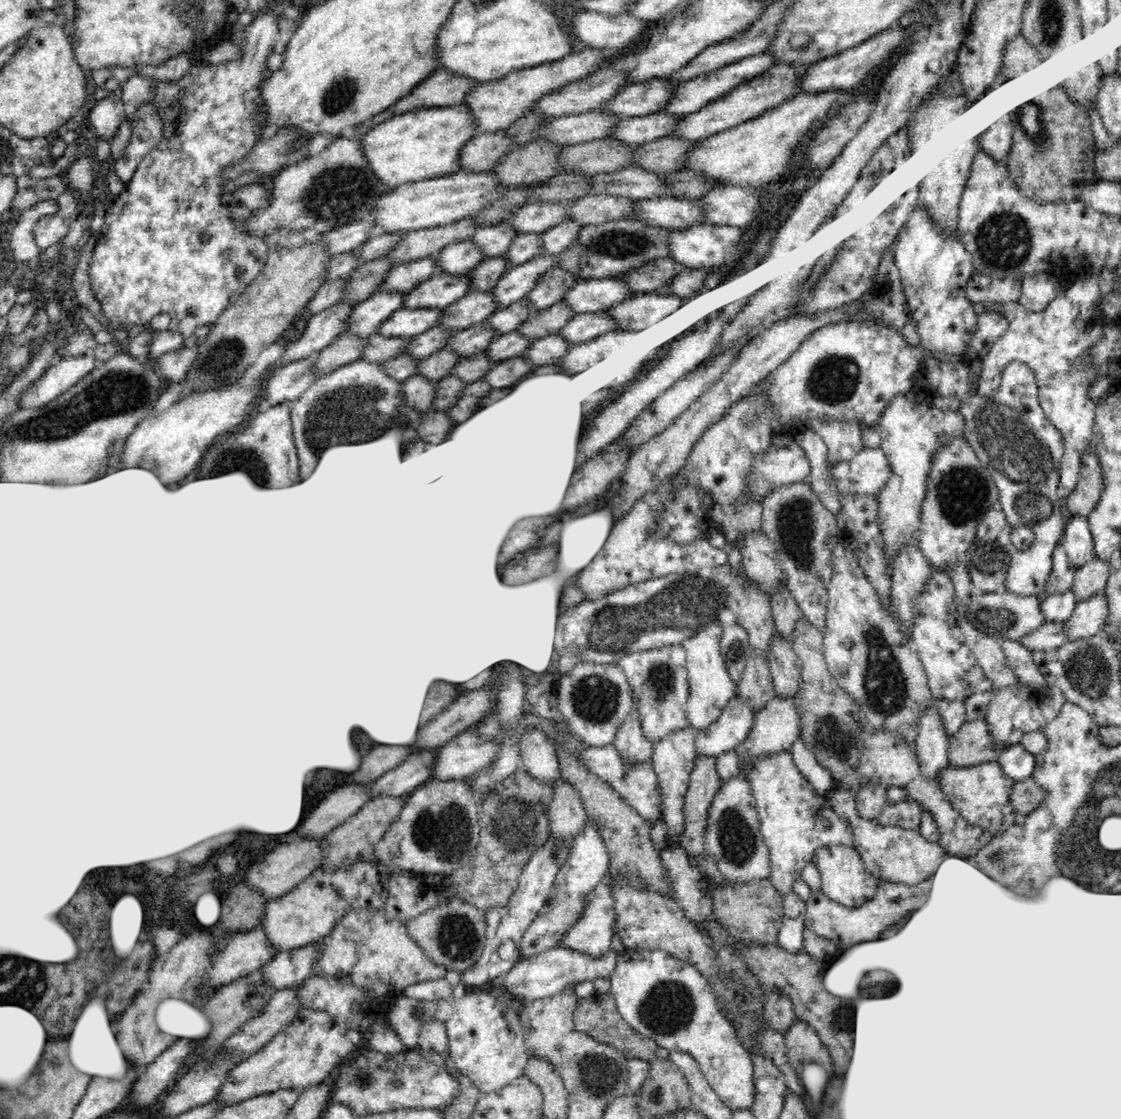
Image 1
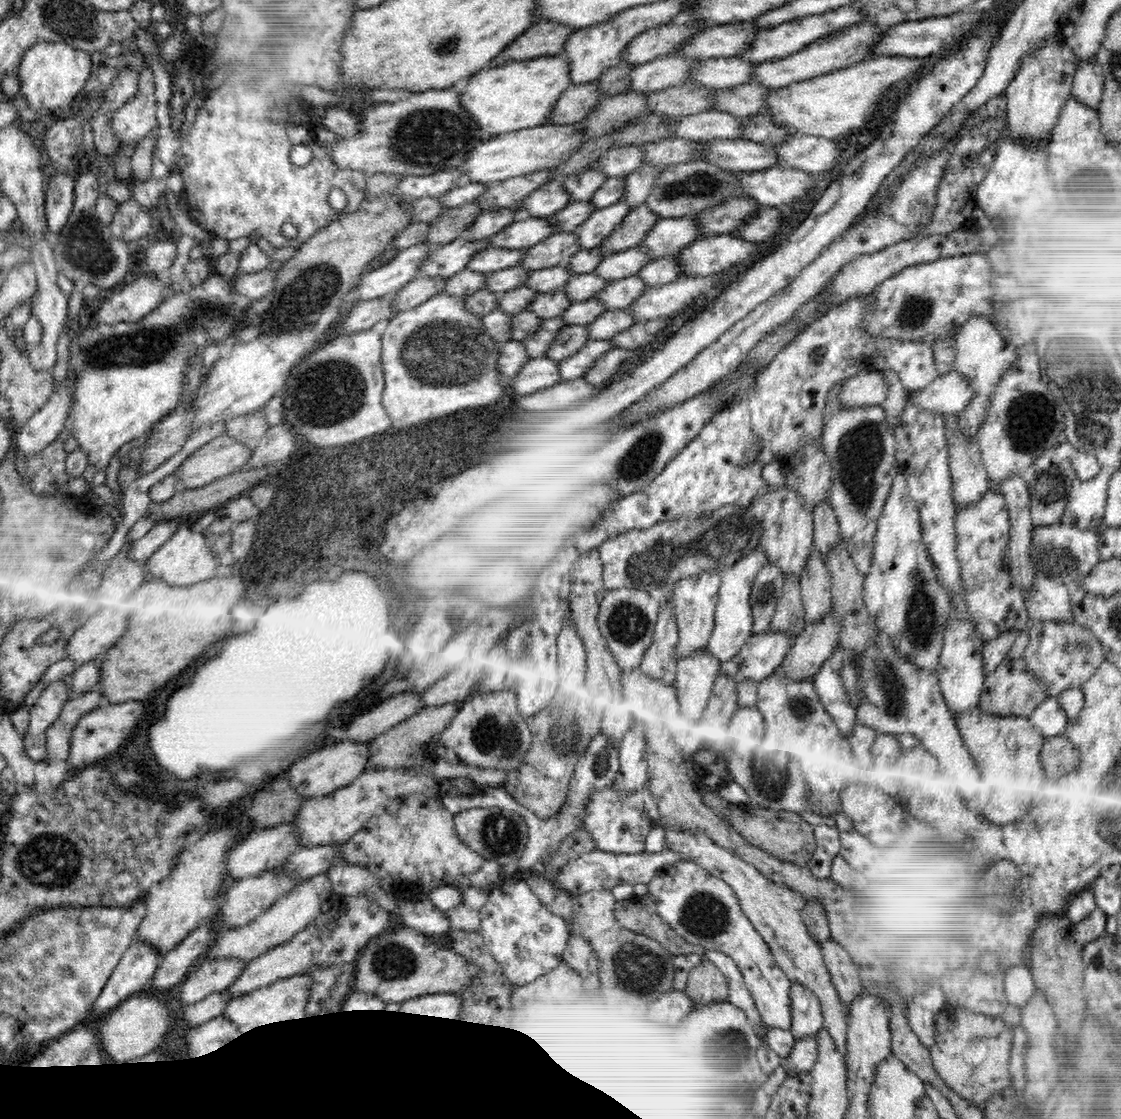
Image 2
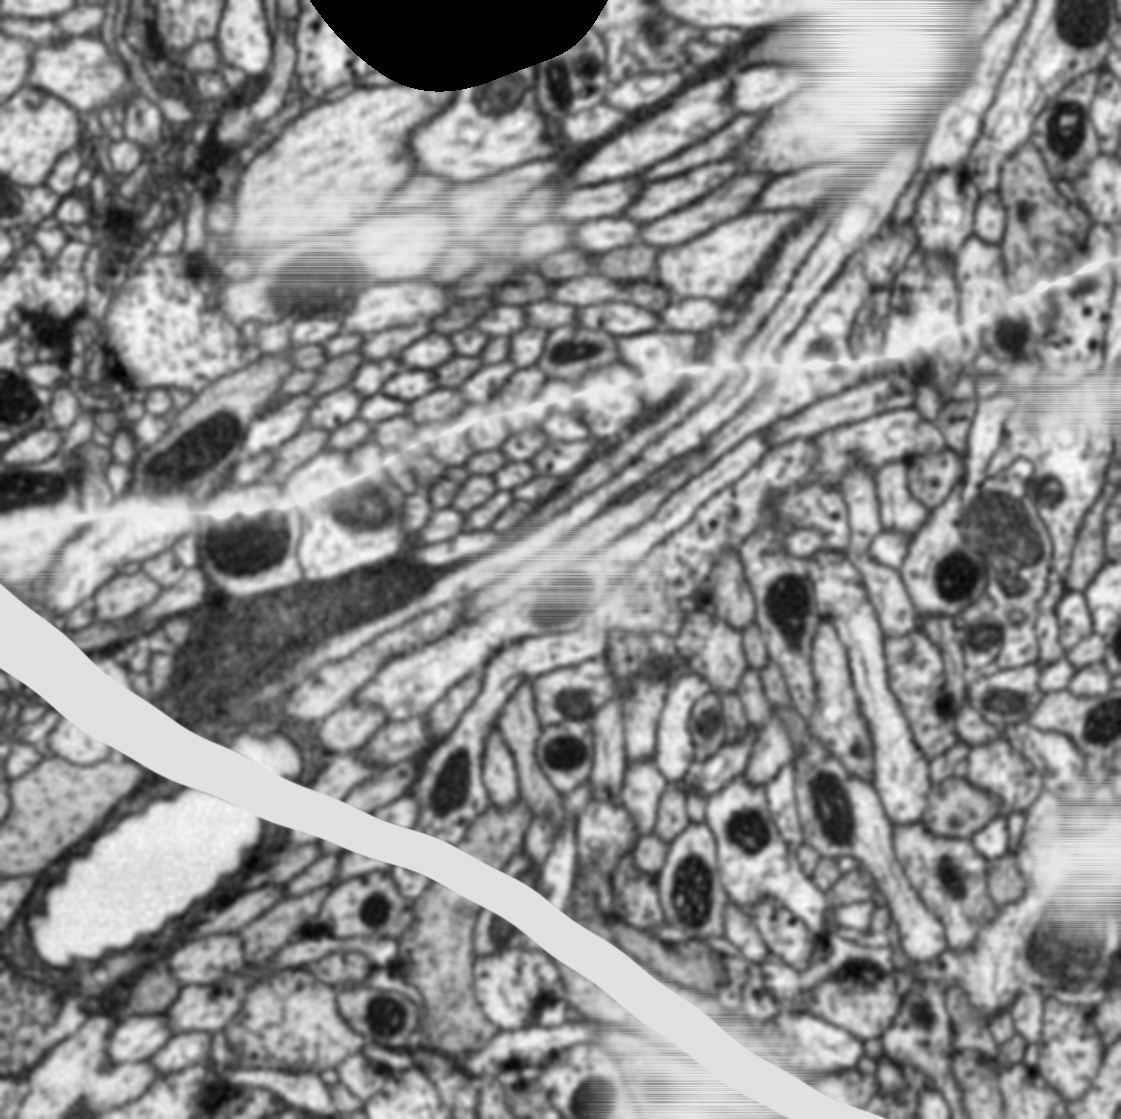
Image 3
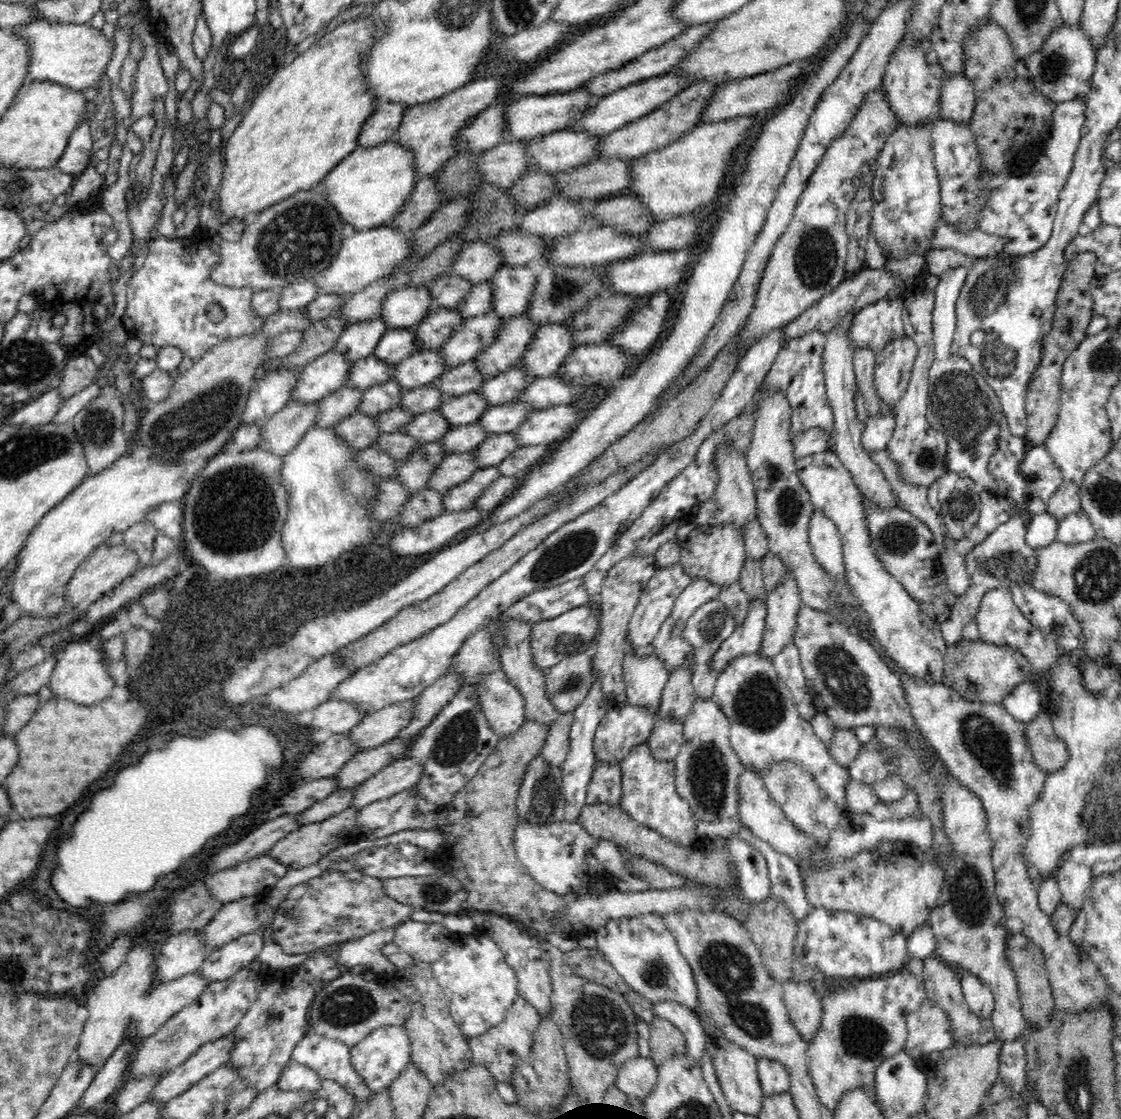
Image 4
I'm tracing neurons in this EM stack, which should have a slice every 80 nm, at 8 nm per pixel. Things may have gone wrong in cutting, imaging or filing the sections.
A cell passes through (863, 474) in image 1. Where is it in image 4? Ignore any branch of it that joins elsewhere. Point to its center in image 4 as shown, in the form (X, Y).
(876, 434)

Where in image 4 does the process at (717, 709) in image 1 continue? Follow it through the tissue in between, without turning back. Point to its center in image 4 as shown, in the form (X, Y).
(698, 593)

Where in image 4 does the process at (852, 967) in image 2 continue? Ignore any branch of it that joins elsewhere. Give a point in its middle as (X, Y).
(805, 1006)

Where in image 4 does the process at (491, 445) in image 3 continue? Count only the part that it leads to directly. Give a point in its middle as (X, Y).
(467, 409)

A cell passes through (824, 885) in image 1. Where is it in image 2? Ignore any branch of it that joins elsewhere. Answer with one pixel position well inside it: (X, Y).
(877, 818)

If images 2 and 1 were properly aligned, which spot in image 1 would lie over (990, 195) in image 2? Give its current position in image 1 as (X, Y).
(902, 249)

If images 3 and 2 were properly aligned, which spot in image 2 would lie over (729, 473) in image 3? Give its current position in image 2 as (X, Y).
(812, 312)

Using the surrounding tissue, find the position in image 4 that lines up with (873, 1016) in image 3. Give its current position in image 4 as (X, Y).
(917, 907)

